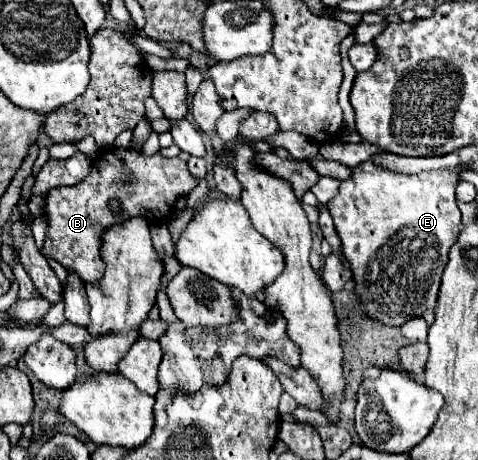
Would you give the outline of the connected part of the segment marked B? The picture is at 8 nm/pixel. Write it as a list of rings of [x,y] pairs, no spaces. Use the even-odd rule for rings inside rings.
[[[99,148],[97,158],[91,164],[91,172],[85,180],[81,180],[75,186],[59,186],[53,188],[45,194],[45,212],[43,216],[47,218],[47,234],[45,234],[45,242],[43,242],[43,256],[59,262],[67,272],[75,272],[83,284],[87,282],[99,282],[103,278],[105,272],[105,264],[103,264],[103,256],[101,256],[101,248],[103,248],[103,238],[101,234],[107,232],[107,226],[115,226],[127,218],[135,218],[135,216],[143,216],[147,218],[149,224],[155,224],[155,218],[149,216],[171,216],[175,202],[179,196],[187,196],[195,184],[199,180],[189,172],[187,162],[181,158],[163,158],[159,152],[145,156],[143,152],[137,152],[133,148]],[[109,198],[119,198],[123,212],[121,216],[115,216],[109,208],[107,202]]]

